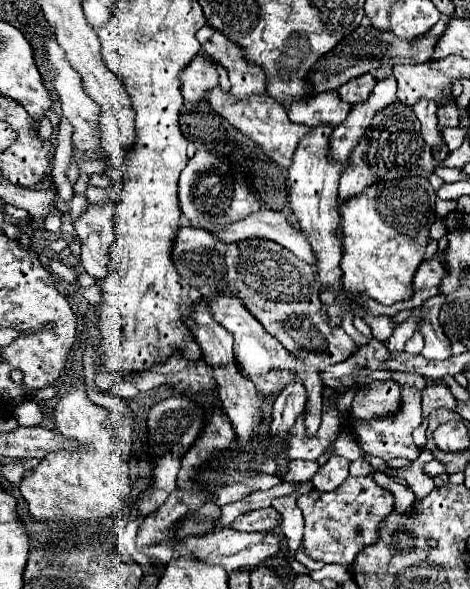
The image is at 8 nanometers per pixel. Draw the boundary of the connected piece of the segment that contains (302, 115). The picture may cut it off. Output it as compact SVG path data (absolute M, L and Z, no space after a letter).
M326 91L322 95L314 95L312 99L294 101L288 109L288 117L294 123L318 127L322 123L338 125L348 117L350 107L338 99L338 91Z

